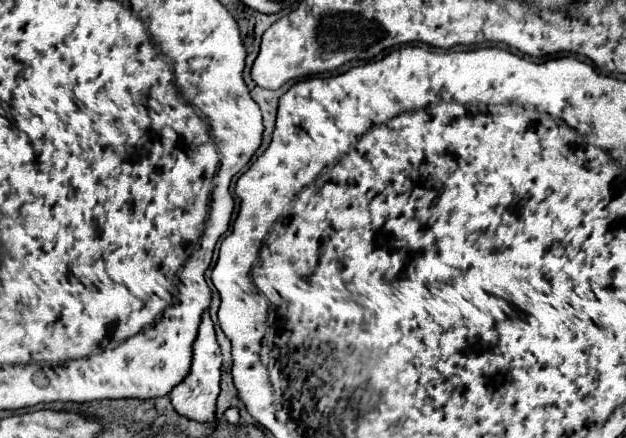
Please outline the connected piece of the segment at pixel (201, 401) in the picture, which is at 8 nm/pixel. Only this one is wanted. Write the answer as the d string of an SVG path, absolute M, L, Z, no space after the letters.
M206 310L202 314L198 338L196 338L194 350L192 350L192 368L190 368L188 376L178 386L174 386L174 390L170 392L172 406L176 408L178 414L188 416L190 420L200 420L200 422L212 422L214 420L216 398L220 394L220 366L222 366L222 354L220 354L220 346L216 342L210 312Z

